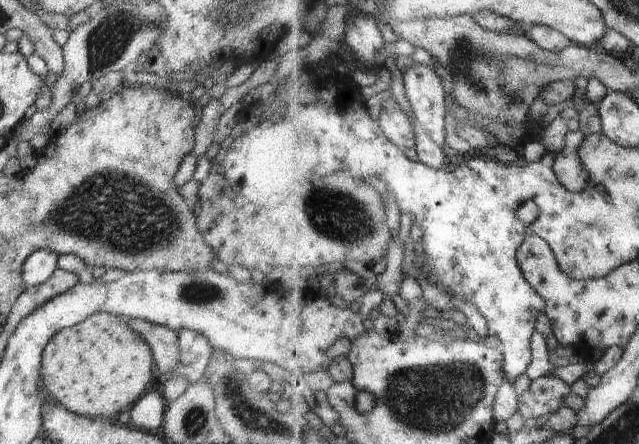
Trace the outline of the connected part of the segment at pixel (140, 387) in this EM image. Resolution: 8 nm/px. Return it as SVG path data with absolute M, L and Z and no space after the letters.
M106 312L91 315L75 326L56 332L42 350L42 392L67 410L84 417L123 419L127 409L148 390L155 378L154 360L149 345L119 315Z

